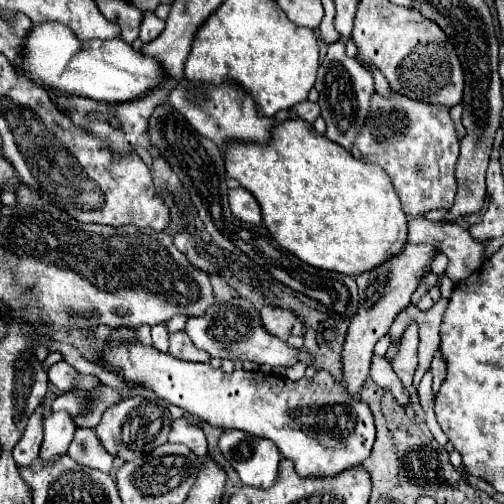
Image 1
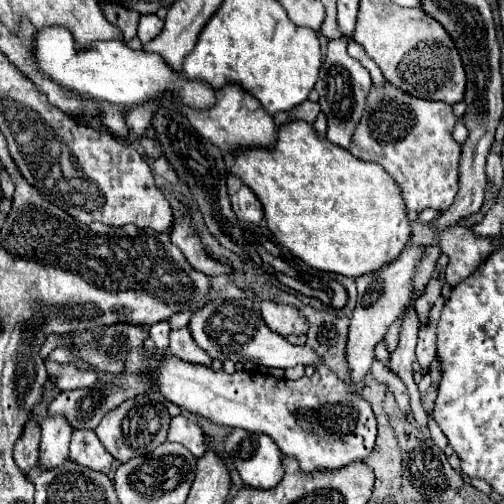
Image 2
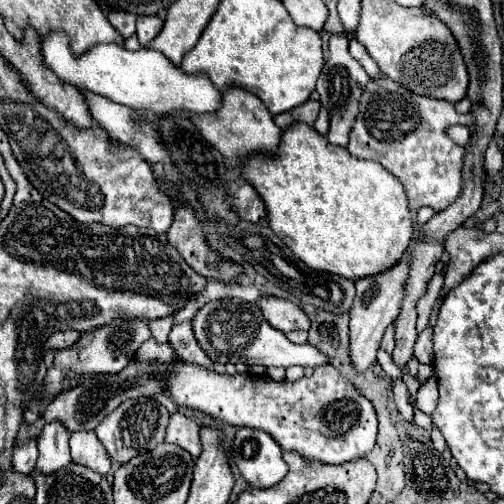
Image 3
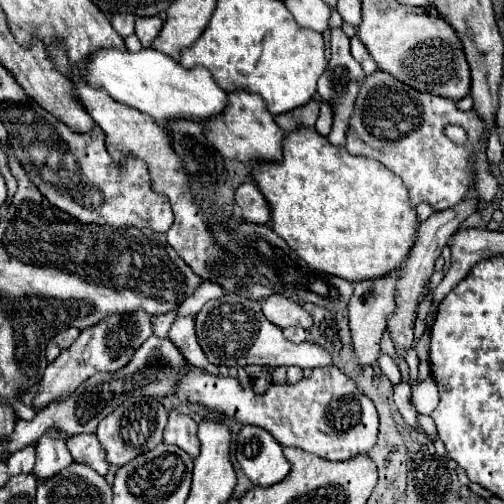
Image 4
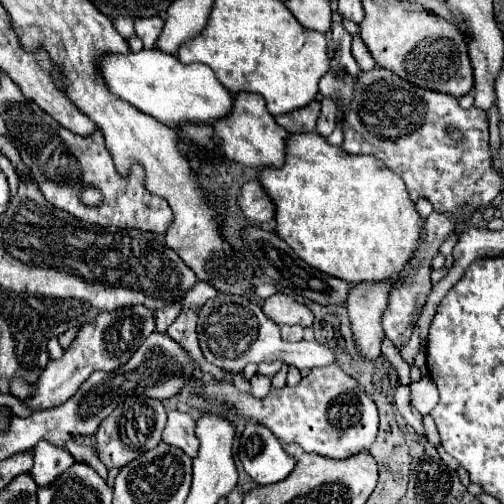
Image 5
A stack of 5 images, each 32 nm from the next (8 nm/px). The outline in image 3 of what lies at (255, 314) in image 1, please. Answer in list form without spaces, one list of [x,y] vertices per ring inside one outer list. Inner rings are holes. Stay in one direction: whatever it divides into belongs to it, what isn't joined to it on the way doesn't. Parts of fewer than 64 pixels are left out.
[[[220,298],[220,300],[212,300],[208,304],[204,304],[198,314],[192,318],[194,324],[194,332],[196,332],[196,340],[200,344],[200,348],[206,352],[206,356],[212,362],[232,362],[238,364],[260,364],[260,366],[304,366],[304,368],[316,368],[322,364],[328,364],[328,356],[324,352],[320,352],[316,346],[312,344],[292,344],[280,330],[272,328],[262,312],[260,306],[256,302],[246,302],[240,298]]]

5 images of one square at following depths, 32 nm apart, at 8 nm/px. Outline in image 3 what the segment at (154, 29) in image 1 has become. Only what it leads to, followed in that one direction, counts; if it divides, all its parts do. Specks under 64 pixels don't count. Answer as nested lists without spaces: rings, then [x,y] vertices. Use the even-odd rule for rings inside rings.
[[[140,16],[136,20],[136,34],[138,34],[138,40],[142,46],[148,46],[150,40],[154,40],[160,30],[162,30],[162,20],[158,16]]]

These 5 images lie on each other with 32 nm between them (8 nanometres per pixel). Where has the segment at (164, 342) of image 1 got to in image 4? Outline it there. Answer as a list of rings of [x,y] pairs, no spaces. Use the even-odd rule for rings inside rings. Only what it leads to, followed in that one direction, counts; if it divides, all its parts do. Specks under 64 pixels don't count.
[[[176,310],[154,316],[154,334],[156,336],[168,336],[168,328],[172,326],[174,320],[176,320]]]

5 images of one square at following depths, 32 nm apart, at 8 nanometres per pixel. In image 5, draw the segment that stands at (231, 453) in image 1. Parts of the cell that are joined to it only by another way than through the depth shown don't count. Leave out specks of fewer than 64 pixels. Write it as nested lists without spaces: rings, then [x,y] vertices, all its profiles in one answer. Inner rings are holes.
[[[248,422],[240,436],[238,456],[246,474],[266,486],[284,480],[296,466],[296,460],[284,452],[280,440],[258,422]]]

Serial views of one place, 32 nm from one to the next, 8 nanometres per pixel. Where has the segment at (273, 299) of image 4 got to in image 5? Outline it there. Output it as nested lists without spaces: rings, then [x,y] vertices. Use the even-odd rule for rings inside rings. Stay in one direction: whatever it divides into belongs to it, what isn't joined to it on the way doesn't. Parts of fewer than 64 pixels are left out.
[[[274,294],[262,304],[264,314],[276,324],[302,324],[310,326],[314,322],[314,314],[308,306],[296,302],[286,294]]]

